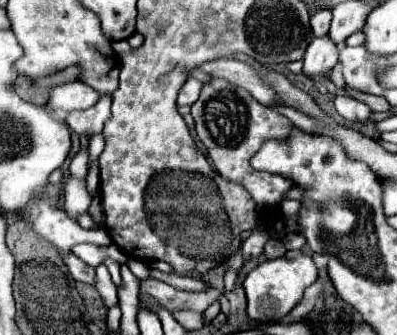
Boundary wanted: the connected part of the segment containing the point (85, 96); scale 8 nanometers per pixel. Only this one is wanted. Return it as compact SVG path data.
M70 81L62 85L54 85L48 93L48 107L74 111L74 109L88 109L98 101L98 91L82 81Z

